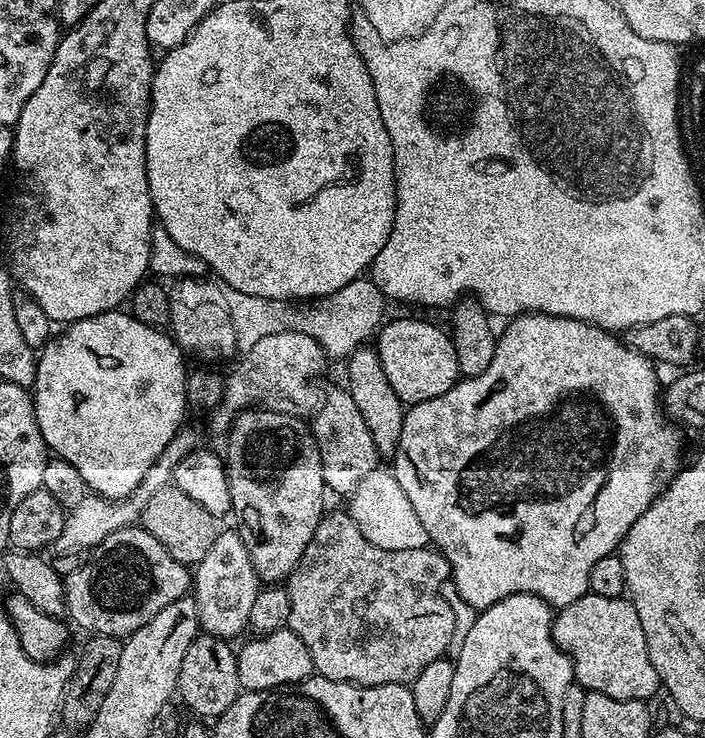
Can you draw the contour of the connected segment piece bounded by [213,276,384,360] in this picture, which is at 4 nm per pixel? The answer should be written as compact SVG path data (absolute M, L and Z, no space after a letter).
M364 276L350 281L341 290L328 296L324 302L326 306L318 306L308 310L298 310L296 308L299 307L283 300L264 299L258 298L256 295L243 294L242 291L234 290L232 286L220 277L215 277L213 283L220 293L227 313L230 315L230 322L233 323L236 348L237 351L242 354L250 351L262 338L269 337L270 334L295 331L314 338L314 340L324 348L325 357L327 359L341 358L341 360L344 360L352 355L352 353L366 341L369 341L375 335L375 332L379 329L382 322L380 318L382 316L384 297L378 290L376 284L373 283L370 278Z

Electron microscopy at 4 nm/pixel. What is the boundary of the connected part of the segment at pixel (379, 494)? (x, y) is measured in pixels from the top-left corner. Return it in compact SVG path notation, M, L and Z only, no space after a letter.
M378 466L347 497L346 511L352 516L362 530L362 534L374 546L382 546L382 550L418 550L429 547L430 541L426 534L426 526L414 514L414 506L410 506L410 498L406 498L406 490L398 486L395 475L388 472L387 467Z

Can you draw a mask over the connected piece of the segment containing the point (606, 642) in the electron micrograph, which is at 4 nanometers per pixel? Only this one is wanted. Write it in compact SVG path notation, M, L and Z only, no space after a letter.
M589 591L587 596L555 613L552 641L560 651L568 653L575 683L588 692L606 694L606 698L648 702L656 691L661 691L658 670L654 670L654 662L650 662L646 634L642 634L642 621L631 599L624 596L602 598Z

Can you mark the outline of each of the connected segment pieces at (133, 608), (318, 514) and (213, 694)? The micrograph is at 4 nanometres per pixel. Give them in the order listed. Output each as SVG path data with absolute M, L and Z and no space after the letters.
M135 524L116 530L113 534L107 535L97 545L96 550L97 556L93 560L86 561L81 568L76 568L64 576L64 607L67 619L73 625L76 623L78 627L85 628L88 634L127 639L134 630L140 629L154 618L159 610L164 610L171 602L181 600L191 591L191 569L171 558L170 552L158 542L158 538L141 525Z
M245 410L233 419L230 425L232 433L228 436L228 456L226 452L226 471L232 512L240 512L244 523L243 531L250 537L248 544L250 560L253 562L257 578L268 586L276 586L287 581L300 564L302 554L314 538L318 522L326 515L324 508L324 471L320 446L315 435L296 428L297 421L287 412L279 410Z
M198 634L194 642L186 650L182 658L182 670L178 670L178 696L184 699L184 704L193 712L193 717L212 716L218 718L240 697L242 691L238 678L237 653L232 652L231 643L227 639L216 636Z

